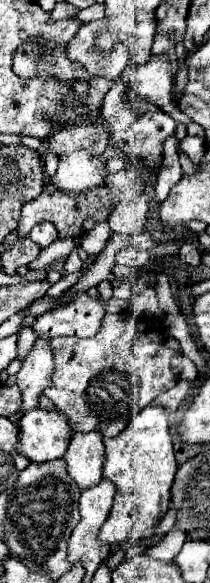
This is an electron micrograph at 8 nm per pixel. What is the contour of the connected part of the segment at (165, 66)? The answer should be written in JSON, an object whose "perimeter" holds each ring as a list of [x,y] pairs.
{"perimeter":[[[152,54],[146,64],[136,66],[132,76],[134,76],[132,88],[136,92],[132,88],[128,88],[126,96],[138,94],[140,98],[146,98],[148,102],[152,102],[158,108],[162,108],[164,112],[168,112],[176,122],[193,123],[190,117],[184,116],[178,108],[172,106],[172,100],[170,100],[170,94],[172,94],[172,64],[170,64],[168,56]]]}

